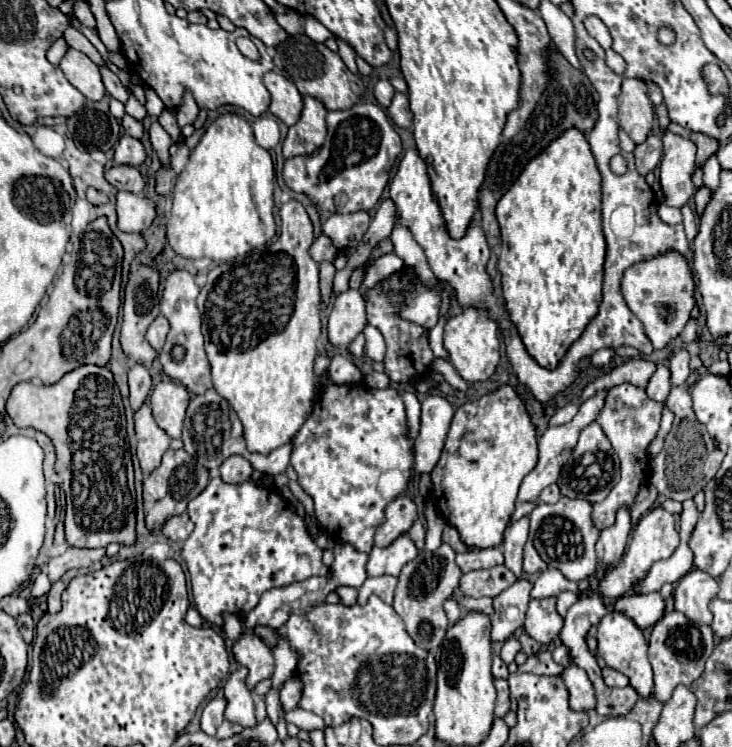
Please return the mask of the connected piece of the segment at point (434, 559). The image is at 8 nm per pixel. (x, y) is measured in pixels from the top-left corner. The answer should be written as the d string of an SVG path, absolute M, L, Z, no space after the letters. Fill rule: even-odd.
M441 544L435 552L419 552L415 560L405 564L399 574L399 584L395 588L395 612L403 618L407 634L419 648L435 650L445 638L449 628L449 620L443 610L443 602L453 594L457 582L461 578L461 570L455 564L455 552L449 544Z

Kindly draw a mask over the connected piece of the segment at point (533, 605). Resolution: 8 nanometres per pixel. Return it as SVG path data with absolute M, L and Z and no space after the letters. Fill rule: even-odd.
M557 598L531 600L523 628L539 644L549 644L563 628L563 616L557 612Z

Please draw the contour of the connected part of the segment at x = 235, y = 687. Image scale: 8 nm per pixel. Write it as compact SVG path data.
M237 668L227 684L225 684L225 700L227 700L227 708L225 708L225 718L243 726L243 728L255 728L257 720L255 720L255 706L253 706L253 698L251 698L251 690L245 686L245 678L247 672L245 668Z

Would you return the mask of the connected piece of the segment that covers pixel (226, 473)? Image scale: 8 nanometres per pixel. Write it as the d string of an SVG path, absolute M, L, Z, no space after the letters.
M229 456L219 466L219 472L221 472L221 480L223 482L227 482L227 484L241 484L241 482L251 478L253 468L243 456Z

